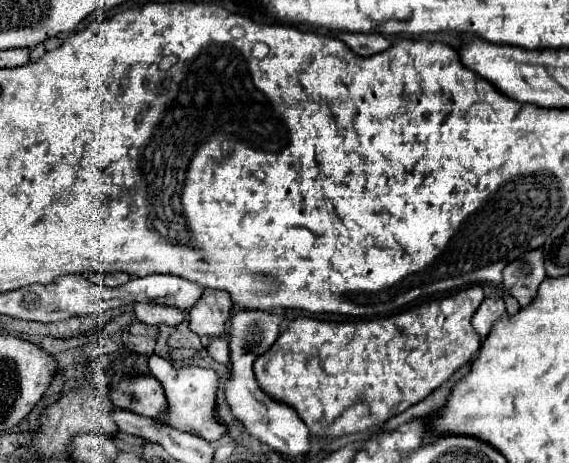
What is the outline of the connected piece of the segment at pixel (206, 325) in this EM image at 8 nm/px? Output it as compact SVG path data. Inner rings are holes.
M205 289L195 307L189 311L191 331L197 335L215 337L223 333L223 327L229 323L233 303L227 291L209 291Z

